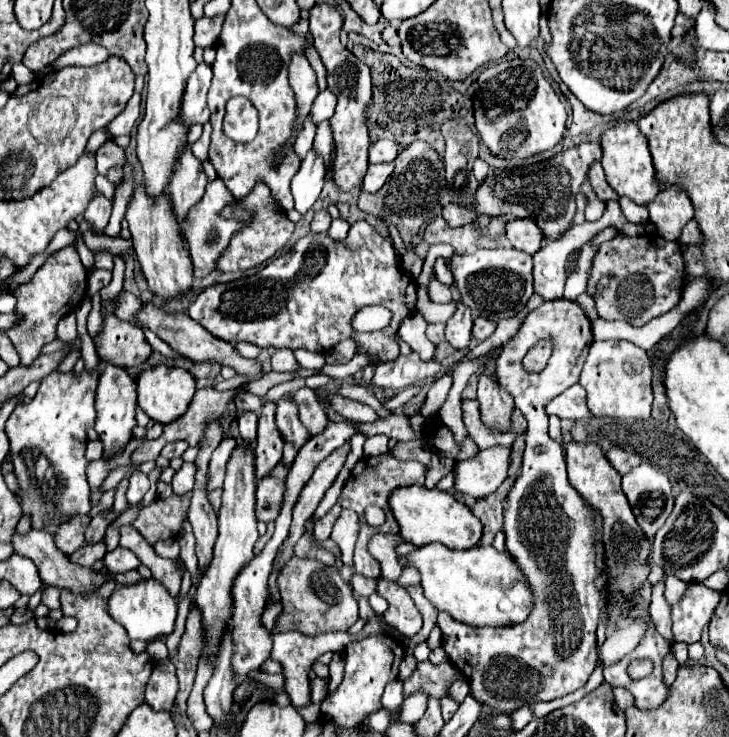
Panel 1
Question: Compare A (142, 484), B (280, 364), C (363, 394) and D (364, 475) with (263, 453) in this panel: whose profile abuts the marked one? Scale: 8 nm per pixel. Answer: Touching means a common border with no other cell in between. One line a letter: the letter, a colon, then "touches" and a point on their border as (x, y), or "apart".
A: apart
B: apart
C: apart
D: apart

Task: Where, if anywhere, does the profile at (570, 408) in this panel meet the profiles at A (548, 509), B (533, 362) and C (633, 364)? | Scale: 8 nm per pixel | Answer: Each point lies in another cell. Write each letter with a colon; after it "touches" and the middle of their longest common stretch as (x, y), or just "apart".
A: touches (554, 397)
B: apart
C: touches (585, 398)

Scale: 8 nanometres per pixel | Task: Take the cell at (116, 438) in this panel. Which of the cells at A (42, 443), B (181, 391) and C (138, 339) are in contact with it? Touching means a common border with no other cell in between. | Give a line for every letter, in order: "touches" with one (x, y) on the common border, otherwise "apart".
A: touches (94, 399)
B: touches (136, 392)
C: touches (115, 364)

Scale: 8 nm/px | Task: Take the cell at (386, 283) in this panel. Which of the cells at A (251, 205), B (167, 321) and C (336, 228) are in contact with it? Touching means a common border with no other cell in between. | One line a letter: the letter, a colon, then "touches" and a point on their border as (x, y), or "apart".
A: touches (274, 256)
B: touches (208, 331)
C: touches (340, 239)

